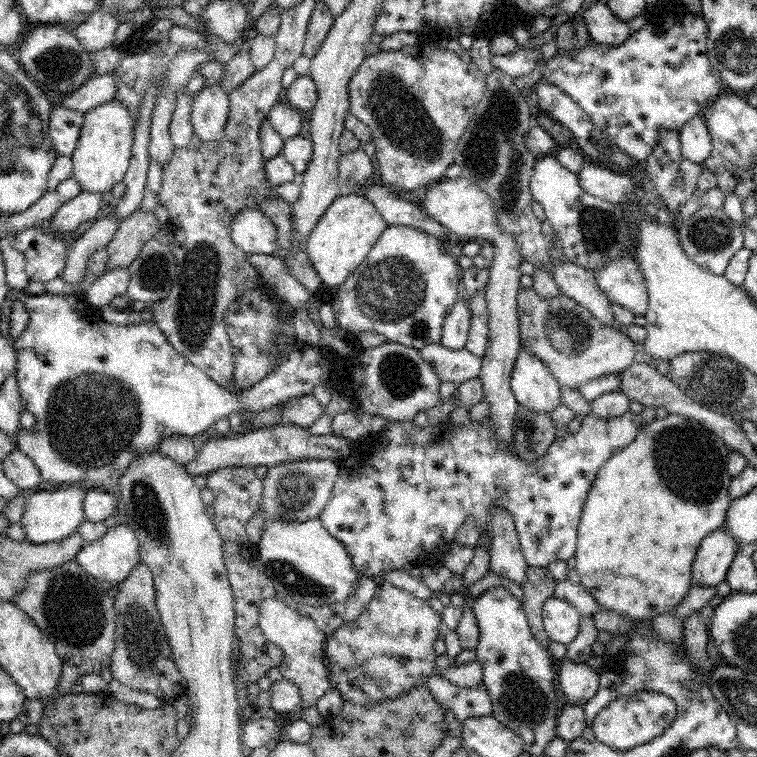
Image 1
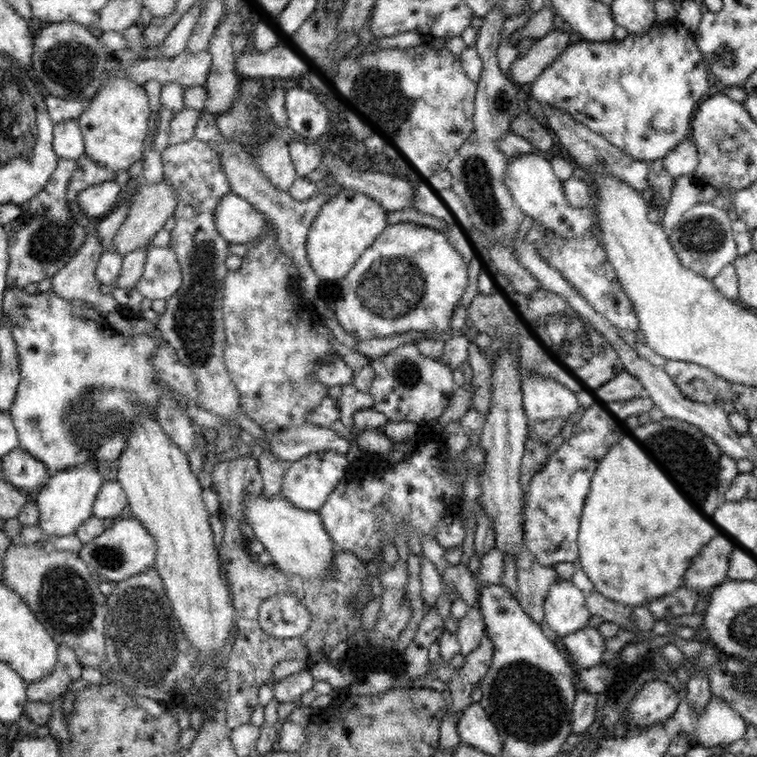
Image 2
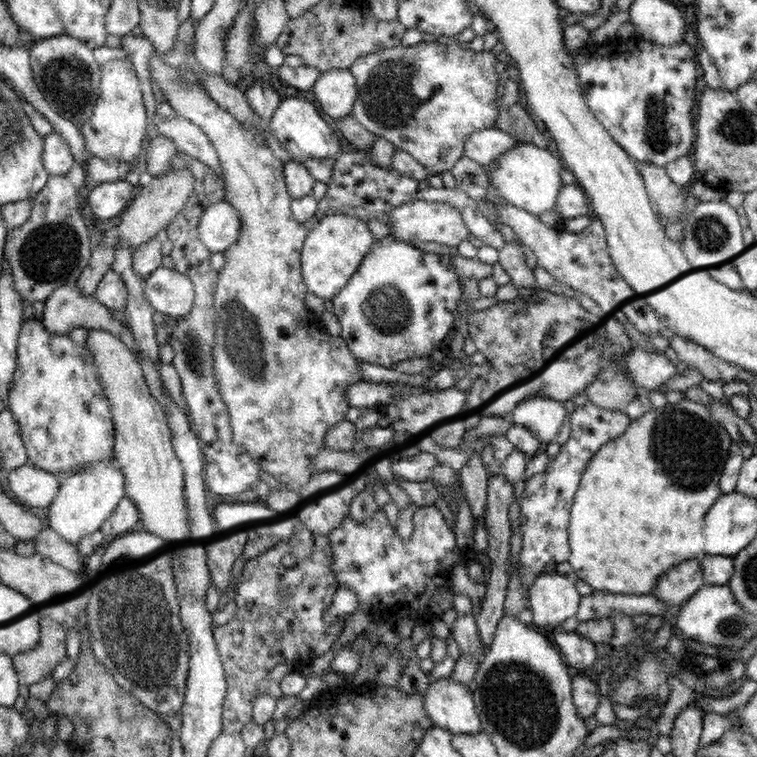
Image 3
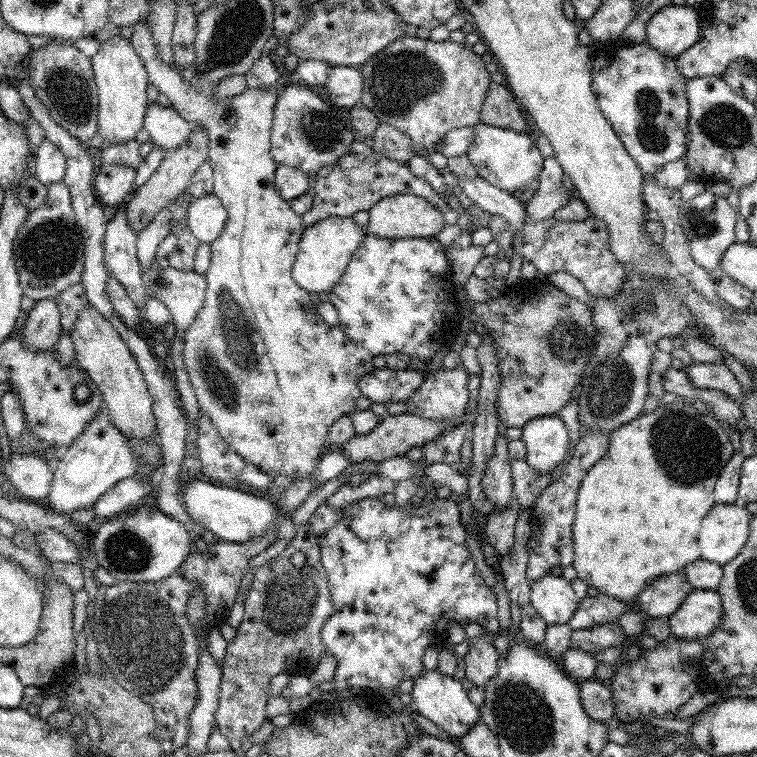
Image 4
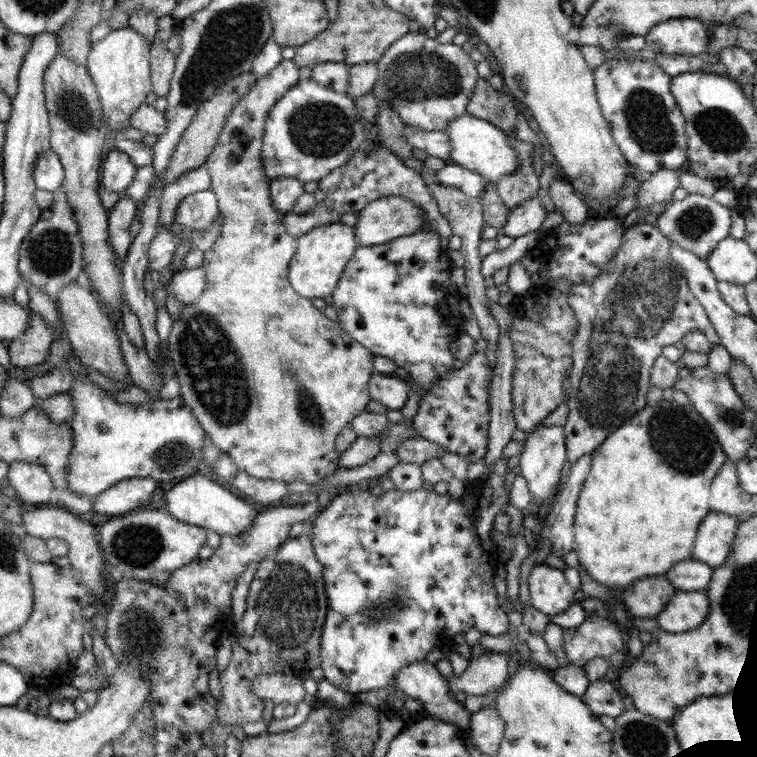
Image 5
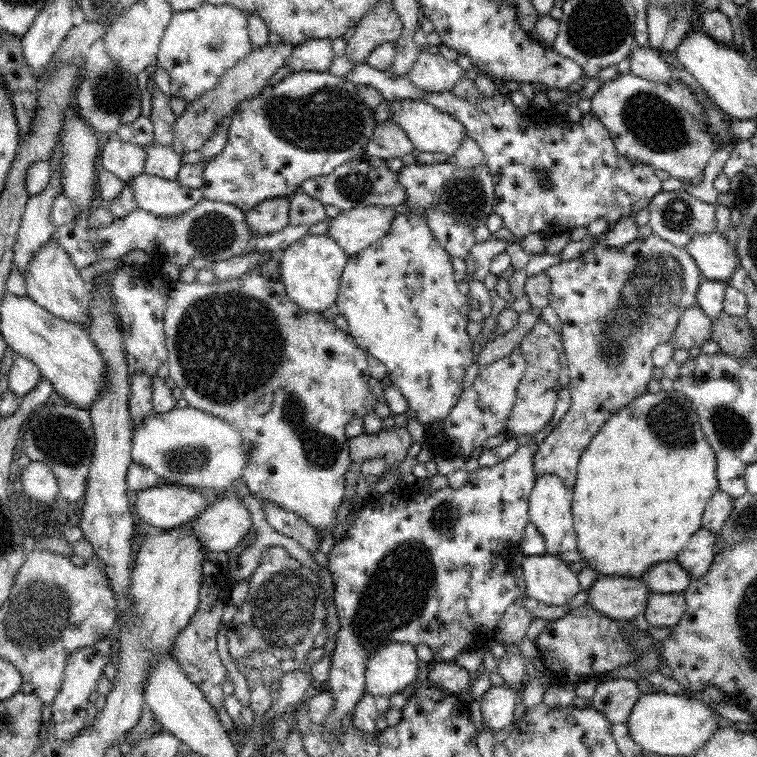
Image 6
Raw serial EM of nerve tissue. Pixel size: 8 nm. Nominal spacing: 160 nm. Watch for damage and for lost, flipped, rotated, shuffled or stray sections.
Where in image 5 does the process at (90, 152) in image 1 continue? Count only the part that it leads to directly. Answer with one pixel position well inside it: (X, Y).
(120, 64)

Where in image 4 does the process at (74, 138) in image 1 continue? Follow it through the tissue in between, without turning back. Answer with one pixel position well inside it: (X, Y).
(51, 165)

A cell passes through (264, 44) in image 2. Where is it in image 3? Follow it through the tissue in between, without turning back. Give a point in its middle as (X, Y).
(273, 18)

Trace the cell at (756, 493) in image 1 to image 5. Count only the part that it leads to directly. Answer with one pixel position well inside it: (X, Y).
(716, 534)

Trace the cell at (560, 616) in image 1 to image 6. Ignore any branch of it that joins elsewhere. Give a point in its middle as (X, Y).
(546, 579)

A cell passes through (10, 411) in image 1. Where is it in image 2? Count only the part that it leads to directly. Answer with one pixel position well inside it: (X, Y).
(9, 382)

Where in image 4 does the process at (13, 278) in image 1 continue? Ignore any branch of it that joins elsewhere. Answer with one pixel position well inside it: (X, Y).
(50, 251)

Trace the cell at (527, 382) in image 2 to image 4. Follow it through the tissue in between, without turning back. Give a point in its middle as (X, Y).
(545, 440)

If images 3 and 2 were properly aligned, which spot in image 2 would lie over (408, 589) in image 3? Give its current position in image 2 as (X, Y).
(417, 595)

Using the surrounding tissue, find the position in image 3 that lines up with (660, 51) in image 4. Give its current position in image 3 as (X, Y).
(662, 54)

